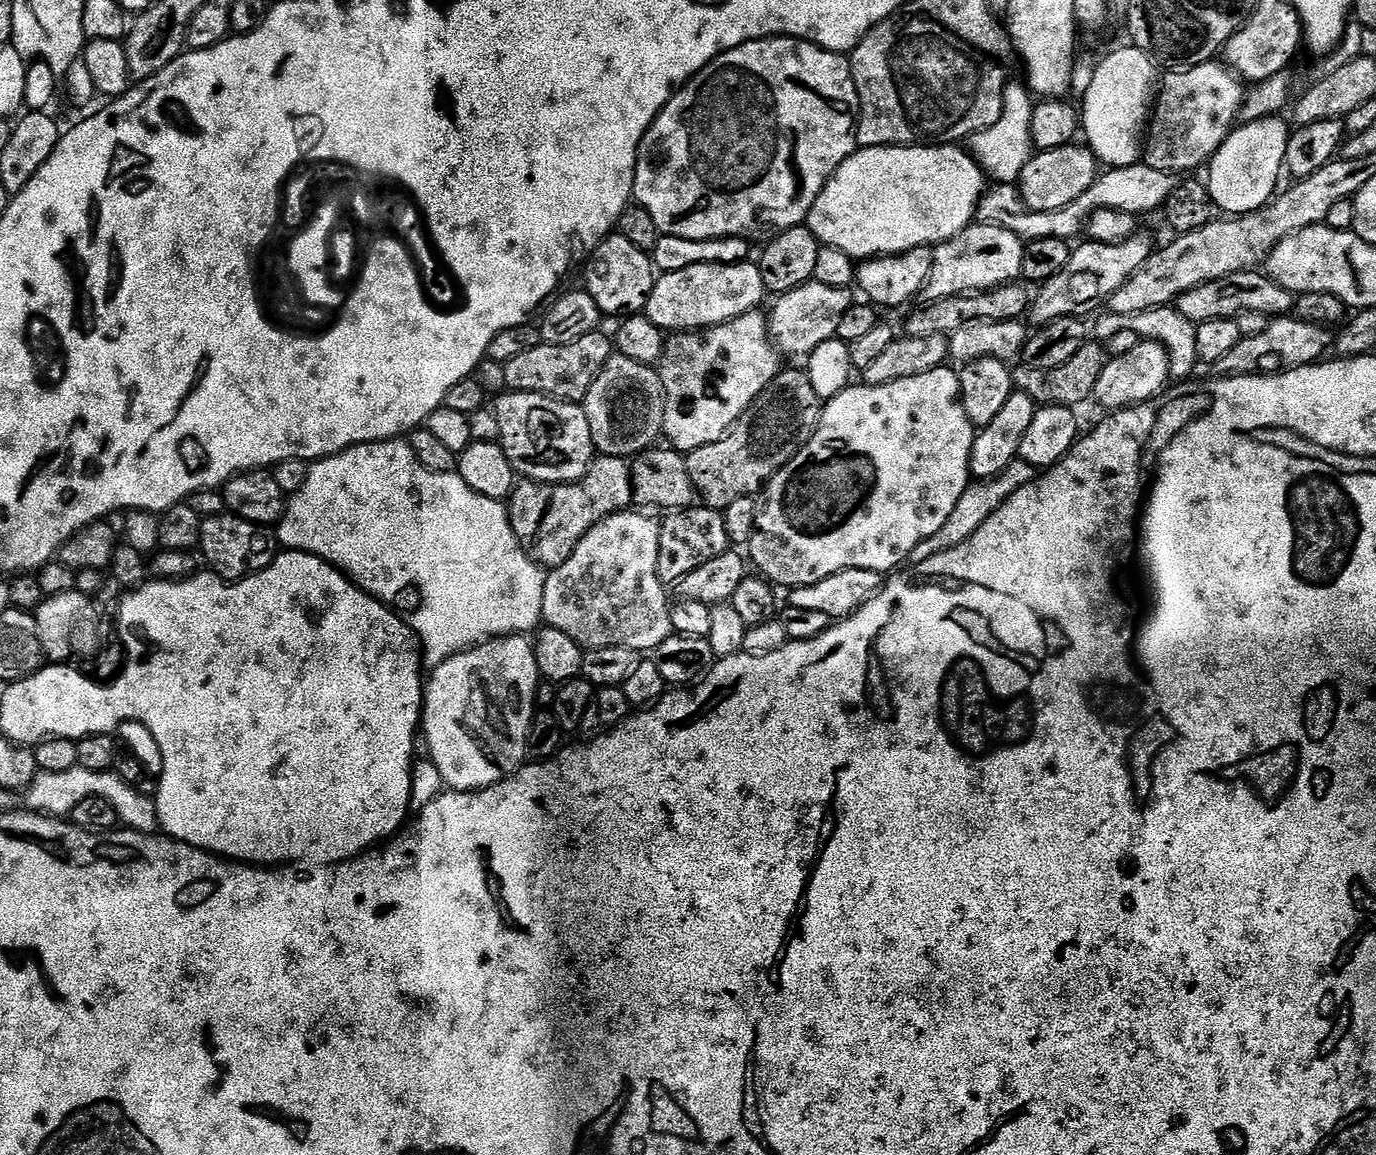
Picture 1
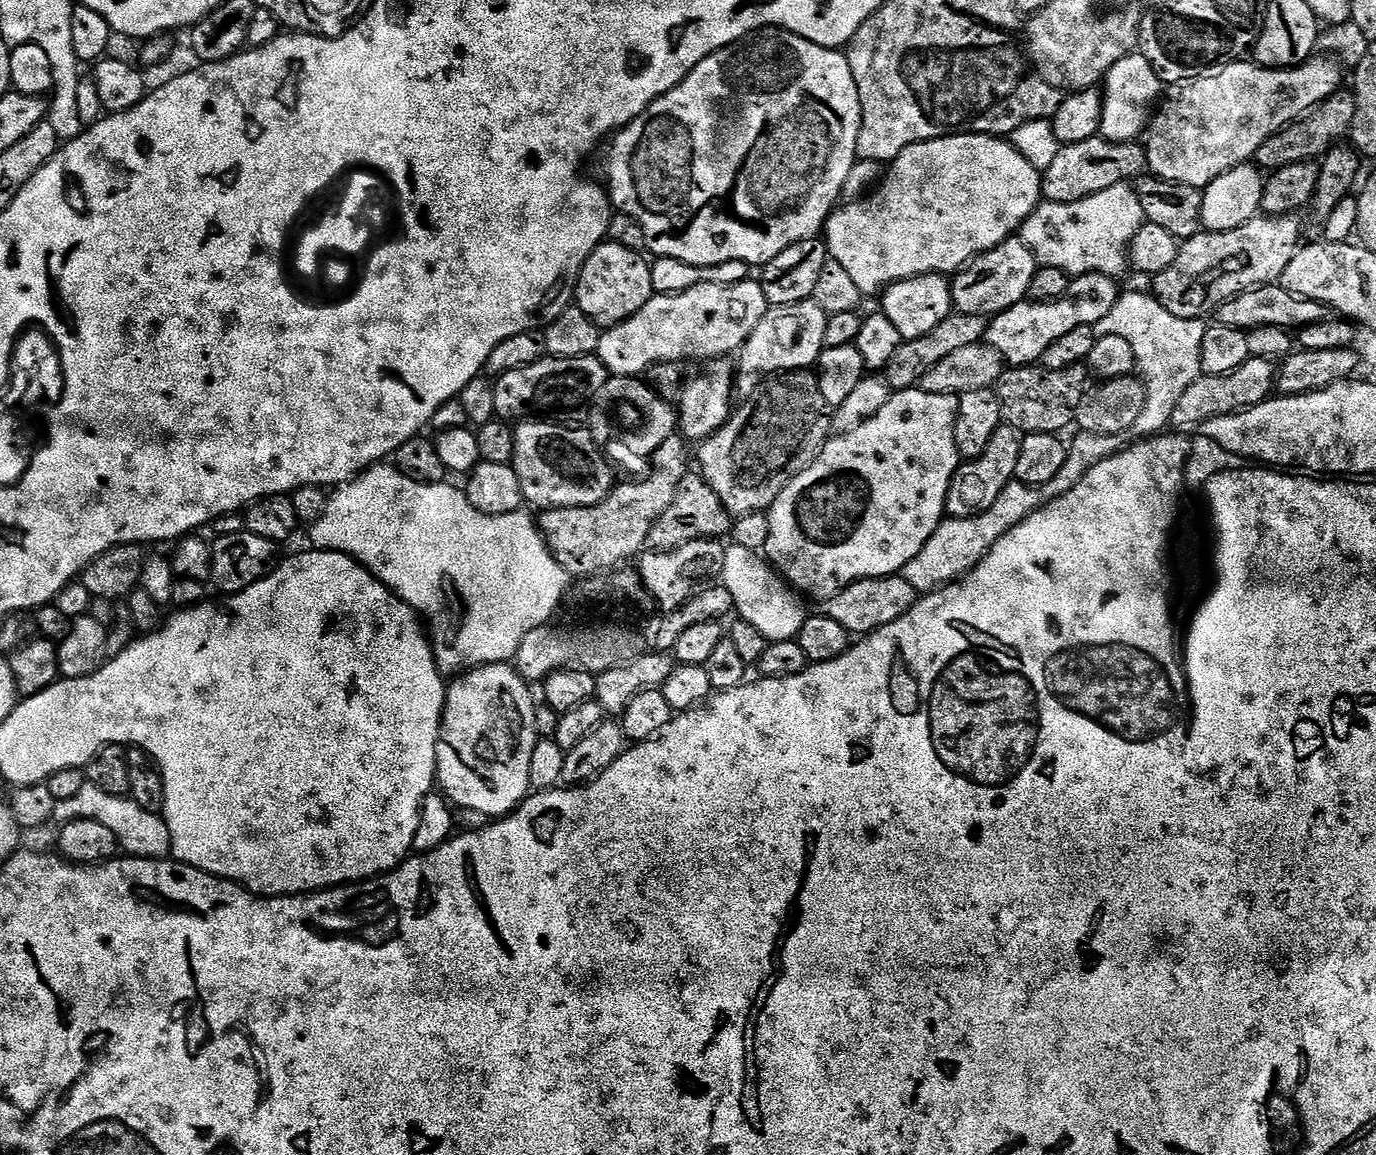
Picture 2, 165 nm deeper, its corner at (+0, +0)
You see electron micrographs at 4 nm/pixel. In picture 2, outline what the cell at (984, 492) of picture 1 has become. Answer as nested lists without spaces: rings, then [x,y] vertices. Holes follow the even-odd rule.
[[[1128,291],[1121,293],[1110,313],[1102,318],[1101,322],[1094,324],[1093,328],[1096,338],[1116,334],[1126,338],[1134,348],[1139,375],[1147,386],[1147,398],[1146,406],[1142,408],[1132,431],[1119,432],[1116,435],[1077,431],[1078,434],[1073,438],[1072,444],[1070,440],[1066,466],[1062,466],[1062,470],[1058,470],[1058,474],[1054,474],[1050,482],[1033,486],[1014,479],[1008,483],[1006,490],[1002,490],[1002,494],[998,494],[998,502],[994,502],[990,510],[978,512],[975,516],[944,519],[938,530],[934,530],[926,546],[918,550],[918,554],[914,554],[910,562],[906,562],[902,573],[904,580],[910,582],[910,586],[914,586],[917,594],[927,594],[960,579],[982,557],[988,555],[988,551],[1000,538],[1014,530],[1014,526],[1018,526],[1027,516],[1034,514],[1051,500],[1056,500],[1062,494],[1074,490],[1074,486],[1078,486],[1078,482],[1082,482],[1082,478],[1091,468],[1098,466],[1098,462],[1112,457],[1133,441],[1163,433],[1169,427],[1174,408],[1187,387],[1192,386],[1198,377],[1203,375],[1201,350],[1207,327],[1203,319],[1178,318],[1149,293],[1148,295]]]

